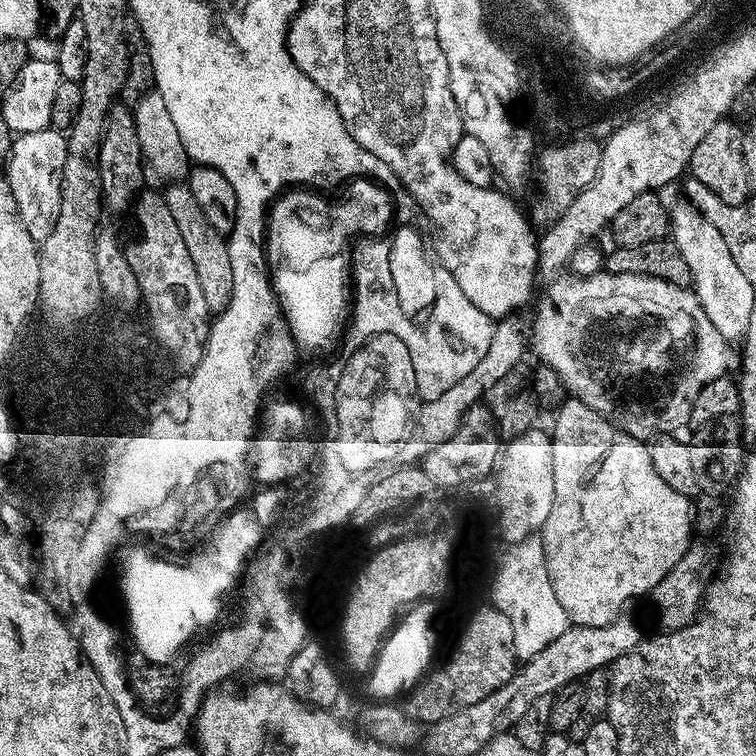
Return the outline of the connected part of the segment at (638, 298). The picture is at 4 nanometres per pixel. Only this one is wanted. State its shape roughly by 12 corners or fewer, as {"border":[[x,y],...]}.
{"border":[[561,275],[530,348],[636,440],[738,352],[691,287]]}

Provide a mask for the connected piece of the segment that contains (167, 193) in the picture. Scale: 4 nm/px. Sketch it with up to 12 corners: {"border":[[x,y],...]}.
{"border":[[187,183],[162,195],[194,262],[209,313],[232,296],[228,241]]}

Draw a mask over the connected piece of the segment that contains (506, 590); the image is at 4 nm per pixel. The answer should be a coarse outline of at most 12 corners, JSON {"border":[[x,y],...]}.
{"border":[[544,545],[511,549],[494,607],[514,626],[517,661],[570,626]]}

